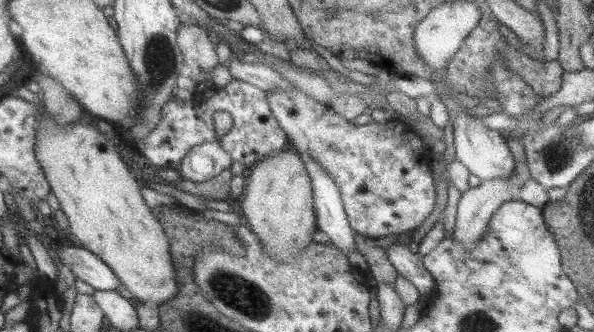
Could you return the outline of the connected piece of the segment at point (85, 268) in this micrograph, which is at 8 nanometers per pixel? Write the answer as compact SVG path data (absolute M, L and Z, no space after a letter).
M64 246L60 248L59 257L75 276L95 289L116 291L122 285L107 264L84 247Z

